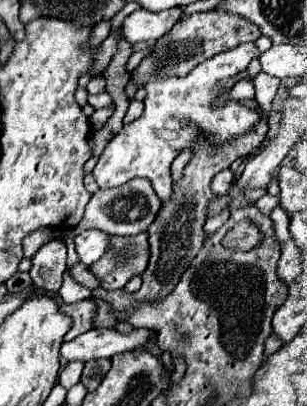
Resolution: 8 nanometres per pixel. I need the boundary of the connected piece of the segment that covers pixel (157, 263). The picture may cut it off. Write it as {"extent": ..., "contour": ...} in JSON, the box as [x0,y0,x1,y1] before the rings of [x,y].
{"extent":[95,115,268,315],"contour":[[[262,115],[262,123],[258,123],[258,127],[254,127],[254,131],[250,135],[244,135],[242,139],[234,139],[234,143],[226,143],[222,149],[208,147],[204,137],[200,137],[198,139],[200,147],[194,149],[194,155],[192,155],[190,163],[186,165],[184,177],[180,179],[180,183],[174,185],[172,199],[162,205],[158,219],[148,227],[150,261],[148,261],[146,271],[142,273],[142,287],[132,294],[123,289],[107,291],[100,288],[95,291],[95,298],[109,302],[115,311],[124,315],[133,313],[144,301],[150,301],[150,303],[162,301],[178,285],[182,273],[190,267],[192,259],[202,249],[202,243],[204,243],[202,227],[204,227],[204,219],[206,219],[206,205],[214,197],[214,193],[210,189],[212,177],[218,171],[228,169],[238,157],[248,155],[250,151],[256,151],[256,147],[260,147],[260,143],[266,139],[266,133],[268,133],[268,125],[266,125],[266,117]]]}

